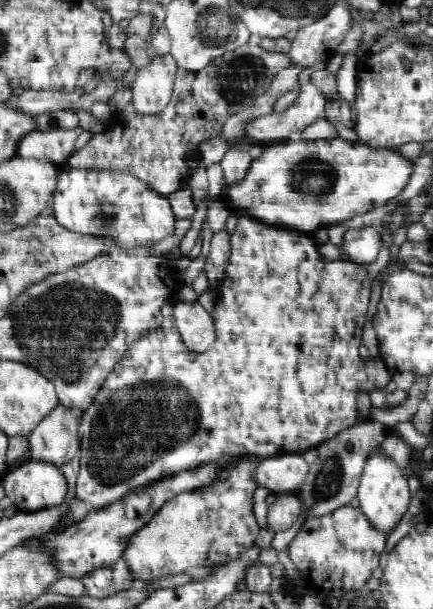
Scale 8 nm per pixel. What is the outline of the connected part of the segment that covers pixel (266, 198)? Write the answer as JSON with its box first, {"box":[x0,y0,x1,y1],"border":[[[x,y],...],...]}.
{"box":[229,136,414,234],"border":[[[339,136],[333,140],[301,140],[297,137],[285,141],[262,144],[257,149],[258,158],[248,167],[244,177],[229,182],[229,201],[241,213],[253,215],[259,223],[293,227],[294,231],[308,234],[319,229],[321,223],[350,220],[375,207],[383,207],[389,199],[397,197],[413,173],[414,161],[394,152],[392,147],[372,148],[361,142],[351,142]]]}

